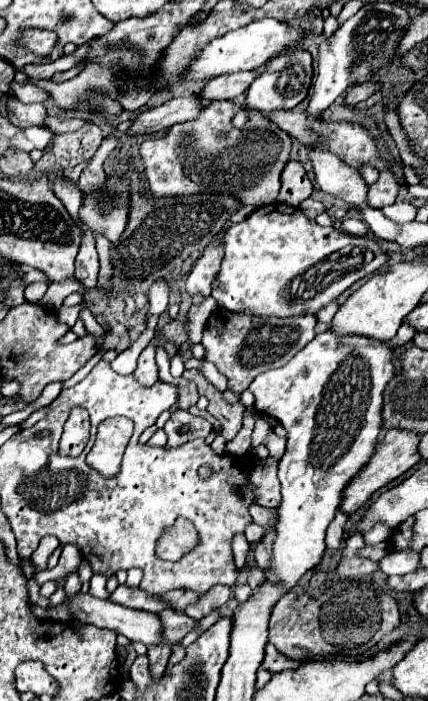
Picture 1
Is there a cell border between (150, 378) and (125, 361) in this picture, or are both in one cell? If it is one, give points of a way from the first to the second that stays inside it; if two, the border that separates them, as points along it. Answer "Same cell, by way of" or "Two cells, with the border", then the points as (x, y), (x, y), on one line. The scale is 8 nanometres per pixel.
Two cells, with the border (134, 373), (135, 369), (137, 368), (138, 358), (141, 354), (141, 351), (143, 351), (143, 349), (150, 342), (153, 342)

